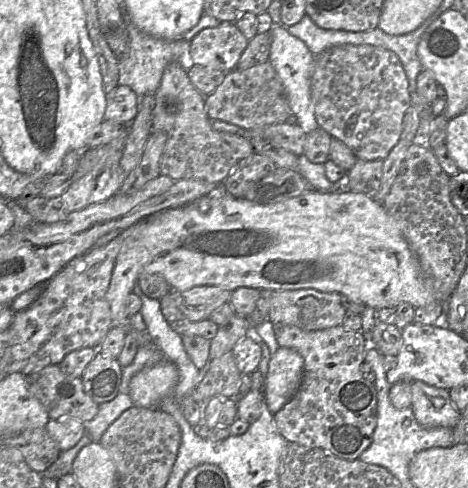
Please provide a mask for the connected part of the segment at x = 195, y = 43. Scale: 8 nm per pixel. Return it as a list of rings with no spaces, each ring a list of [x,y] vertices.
[[[221,22],[217,27],[203,29],[190,41],[189,61],[192,65],[229,72],[236,68],[248,41],[234,22]]]

